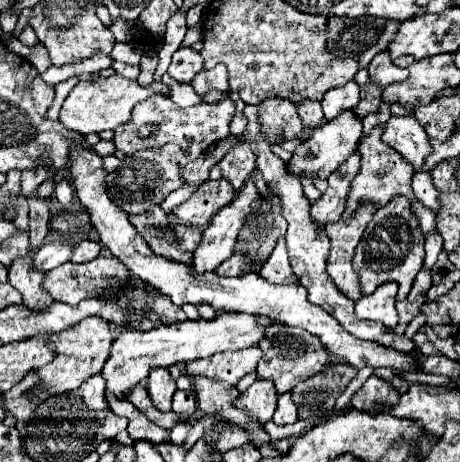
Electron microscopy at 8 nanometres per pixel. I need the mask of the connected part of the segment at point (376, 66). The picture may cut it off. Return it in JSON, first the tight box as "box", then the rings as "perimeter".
{"box":[368,52,408,88],"perimeter":[[[380,52],[374,56],[374,60],[370,62],[368,66],[368,76],[370,80],[380,86],[380,88],[386,88],[394,82],[402,82],[408,78],[408,70],[406,68],[398,68],[394,66],[394,62],[390,60],[388,52]]]}

